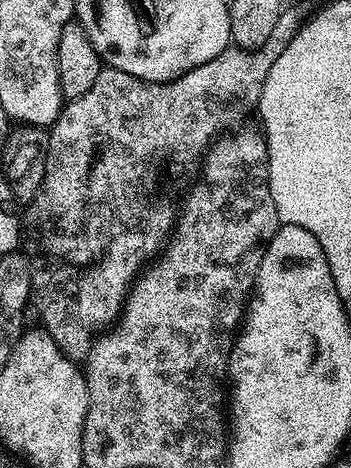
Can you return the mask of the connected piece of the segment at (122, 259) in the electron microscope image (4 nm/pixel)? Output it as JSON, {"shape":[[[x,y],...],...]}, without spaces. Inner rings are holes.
{"shape":[[[230,44],[218,52],[214,60],[198,64],[198,68],[173,82],[145,82],[138,76],[130,76],[130,72],[104,68],[88,92],[65,101],[48,130],[46,172],[40,185],[42,198],[54,198],[54,204],[38,204],[42,210],[34,212],[50,248],[82,264],[84,272],[80,300],[76,306],[68,306],[74,310],[74,316],[68,318],[68,322],[58,318],[42,323],[43,329],[58,339],[61,347],[75,344],[76,329],[81,324],[96,330],[99,326],[111,327],[119,319],[132,283],[161,253],[178,221],[177,211],[168,210],[168,194],[178,193],[184,182],[193,181],[196,165],[198,170],[213,145],[211,142],[223,130],[235,131],[239,122],[257,113],[262,88],[266,76],[270,76],[270,68],[274,68],[274,60],[267,55],[264,44],[254,50]]]}

